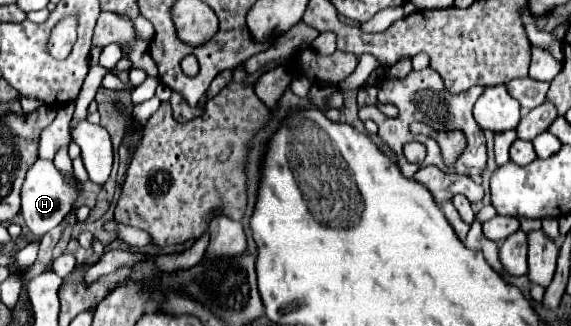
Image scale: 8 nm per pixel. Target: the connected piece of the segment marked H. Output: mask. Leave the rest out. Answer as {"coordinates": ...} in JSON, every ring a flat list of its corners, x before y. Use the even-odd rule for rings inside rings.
{"coordinates":[[37,160,29,168,21,190,21,214,25,218,25,224,31,228,35,236,47,234,51,228,59,226,67,218,67,214,73,210,75,200,79,198,79,192,81,192,81,182,75,176,65,178,63,172,55,168,53,160]]}

